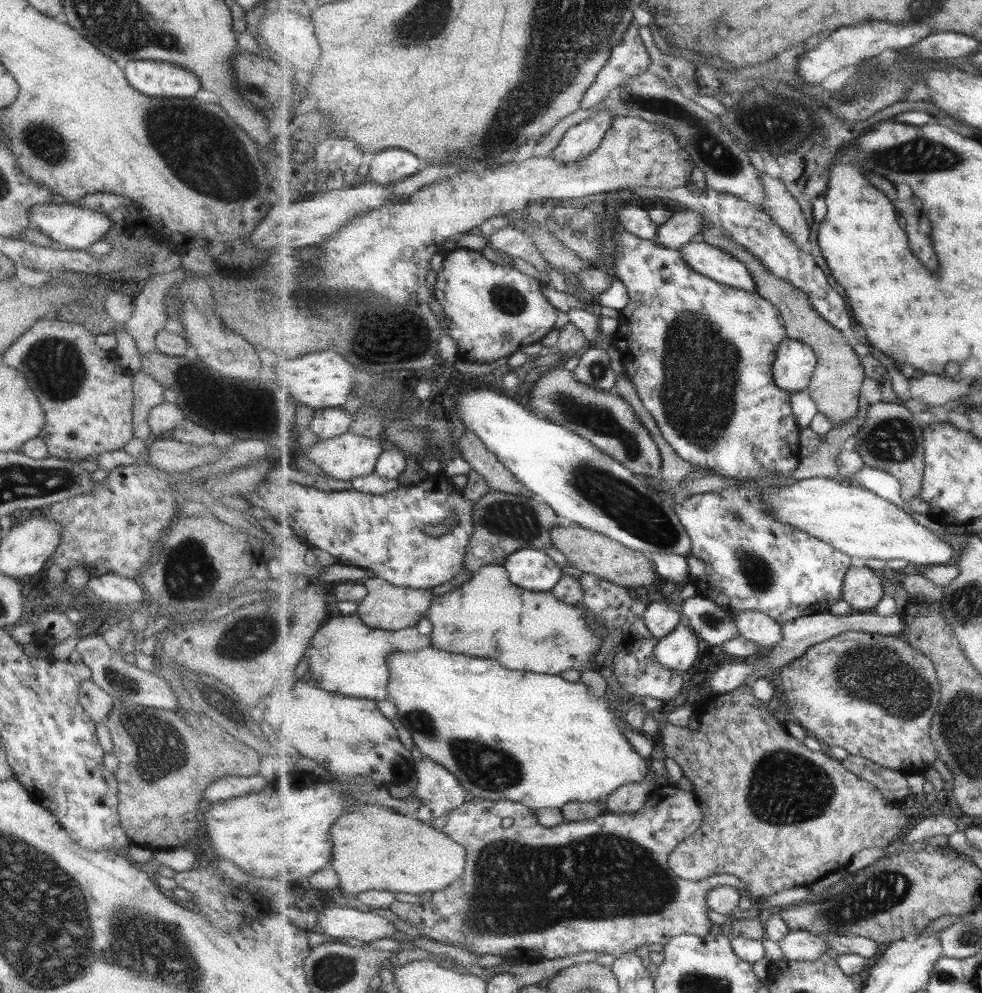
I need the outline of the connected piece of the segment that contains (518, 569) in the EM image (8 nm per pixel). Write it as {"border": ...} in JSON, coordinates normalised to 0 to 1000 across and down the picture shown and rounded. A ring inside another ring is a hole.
{"border":[[[545,552],[523,556],[513,570],[526,590],[547,596],[562,595],[575,579],[561,560]]]}

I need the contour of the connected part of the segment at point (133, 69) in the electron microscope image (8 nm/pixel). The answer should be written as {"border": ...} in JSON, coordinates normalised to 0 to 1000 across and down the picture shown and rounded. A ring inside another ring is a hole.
{"border":[[[131,60],[123,66],[129,85],[152,98],[197,98],[204,83],[197,74],[163,61]]]}

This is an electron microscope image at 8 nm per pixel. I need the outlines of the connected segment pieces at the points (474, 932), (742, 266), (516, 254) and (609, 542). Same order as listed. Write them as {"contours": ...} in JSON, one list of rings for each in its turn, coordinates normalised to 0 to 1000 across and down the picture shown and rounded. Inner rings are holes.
{"contours":[[[[679,790],[669,792],[658,813],[654,814],[650,819],[626,820],[616,818],[614,821],[602,827],[581,828],[575,826],[569,832],[557,834],[549,830],[543,816],[533,809],[516,805],[500,807],[483,803],[469,812],[462,814],[454,821],[441,825],[438,828],[445,836],[451,837],[455,842],[463,845],[463,848],[470,850],[477,856],[476,872],[471,882],[465,884],[455,894],[442,898],[436,909],[425,911],[403,908],[399,913],[399,917],[406,924],[410,926],[415,925],[418,933],[427,936],[431,941],[434,941],[437,945],[445,949],[474,955],[476,959],[480,959],[480,961],[488,964],[493,962],[503,962],[511,965],[513,963],[520,963],[522,966],[525,965],[529,970],[535,969],[535,963],[539,963],[539,965],[543,963],[544,968],[549,963],[549,968],[551,968],[553,966],[577,965],[578,963],[586,963],[593,959],[605,959],[610,962],[618,961],[628,967],[636,961],[647,958],[652,953],[661,953],[663,951],[677,953],[692,941],[707,941],[719,944],[730,938],[728,932],[724,928],[724,924],[722,924],[723,912],[720,910],[722,898],[734,892],[760,895],[761,890],[744,880],[724,882],[713,887],[698,886],[689,882],[689,880],[686,880],[686,876],[682,872],[682,860],[686,858],[689,852],[717,831],[716,814],[714,812],[715,810],[712,808],[712,803],[709,801],[709,798],[700,798],[700,796],[691,795],[691,792],[688,790]],[[514,823],[523,825],[523,829],[519,833],[512,834],[512,826],[514,826]]],[[[711,240],[696,247],[692,253],[704,270],[712,273],[712,276],[749,291],[772,294],[761,267],[739,252]]],[[[520,225],[498,238],[501,251],[510,252],[522,260],[531,260],[549,273],[550,281],[557,282],[557,270],[560,264],[553,260],[552,254],[547,252],[543,240],[524,230]]],[[[571,528],[561,534],[561,543],[564,551],[571,556],[581,571],[592,574],[594,577],[607,578],[620,586],[628,587],[630,590],[637,590],[654,594],[659,588],[665,588],[669,582],[666,568],[660,558],[643,551],[634,550],[614,538],[597,534],[597,532],[586,528]]]]}

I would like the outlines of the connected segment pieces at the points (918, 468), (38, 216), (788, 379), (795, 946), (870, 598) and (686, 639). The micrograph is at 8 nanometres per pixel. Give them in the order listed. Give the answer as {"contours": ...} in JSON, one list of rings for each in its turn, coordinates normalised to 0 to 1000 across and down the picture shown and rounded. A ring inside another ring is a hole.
{"contours":[[[[895,405],[885,411],[879,431],[871,437],[871,454],[883,451],[879,463],[881,468],[899,473],[915,482],[919,487],[919,501],[922,506],[932,504],[939,497],[942,478],[942,439],[940,429],[930,423],[930,414],[924,406]]],[[[66,203],[63,205],[36,205],[36,207],[32,207],[29,223],[34,231],[43,234],[50,242],[61,246],[66,251],[76,252],[90,251],[93,246],[103,242],[115,226],[110,222],[108,216],[82,210],[82,208],[76,208],[76,206]]],[[[802,338],[792,350],[789,385],[803,396],[824,392],[832,368],[833,358],[828,350]]],[[[824,937],[804,938],[803,943],[792,952],[798,960],[798,965],[812,969],[832,969],[841,961],[840,946]]],[[[867,570],[859,582],[859,604],[871,616],[883,616],[891,612],[901,600],[900,588],[896,580],[891,580],[887,572]]],[[[691,629],[683,638],[672,644],[667,659],[683,675],[696,678],[712,663],[712,640],[702,630]]]]}

